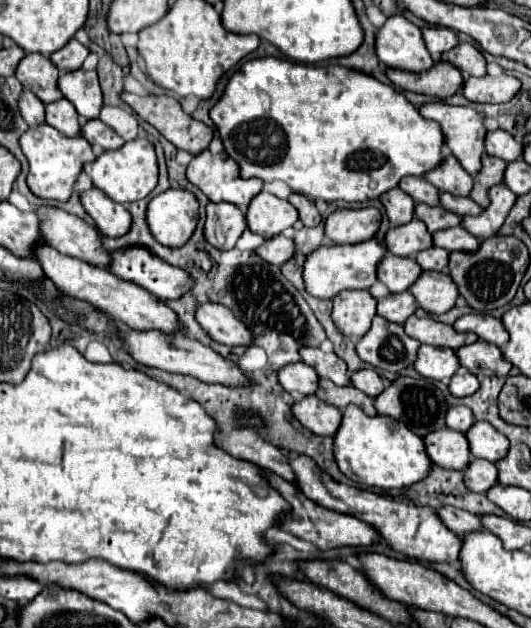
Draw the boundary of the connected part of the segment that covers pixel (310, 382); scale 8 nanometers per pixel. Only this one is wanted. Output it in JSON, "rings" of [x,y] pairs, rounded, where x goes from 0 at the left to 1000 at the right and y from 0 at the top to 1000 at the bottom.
{"rings":[[[548,578],[522,591],[522,604],[537,623],[544,623],[556,635],[593,626],[597,594],[574,578]]]}

